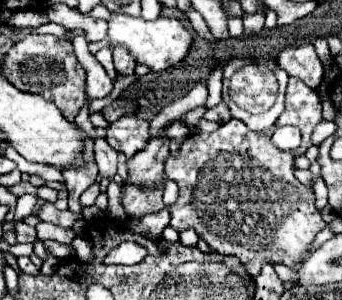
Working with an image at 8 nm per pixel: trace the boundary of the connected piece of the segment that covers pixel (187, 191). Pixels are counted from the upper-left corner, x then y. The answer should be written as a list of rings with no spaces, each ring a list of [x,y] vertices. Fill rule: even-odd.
[[[290,77],[286,109],[278,121],[302,131],[300,149],[282,153],[270,143],[270,133],[248,131],[244,123],[230,119],[212,133],[188,135],[180,145],[178,157],[168,155],[164,159],[166,177],[180,187],[174,205],[164,205],[162,183],[158,183],[158,189],[125,185],[121,203],[126,215],[134,219],[168,209],[172,229],[194,229],[212,251],[238,257],[252,277],[260,273],[264,263],[284,263],[290,267],[326,227],[320,211],[314,207],[314,195],[294,177],[294,159],[312,145],[312,131],[322,121],[322,105],[316,91]]]

